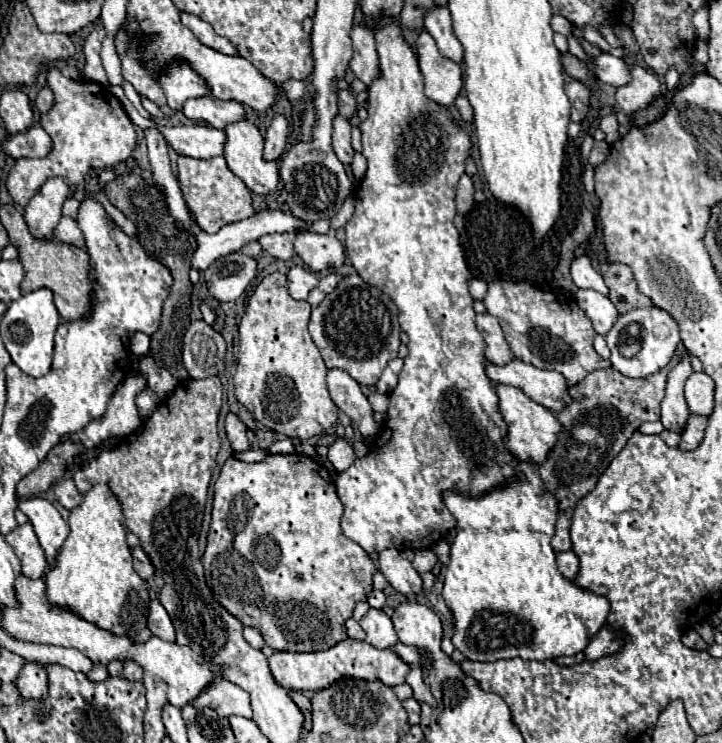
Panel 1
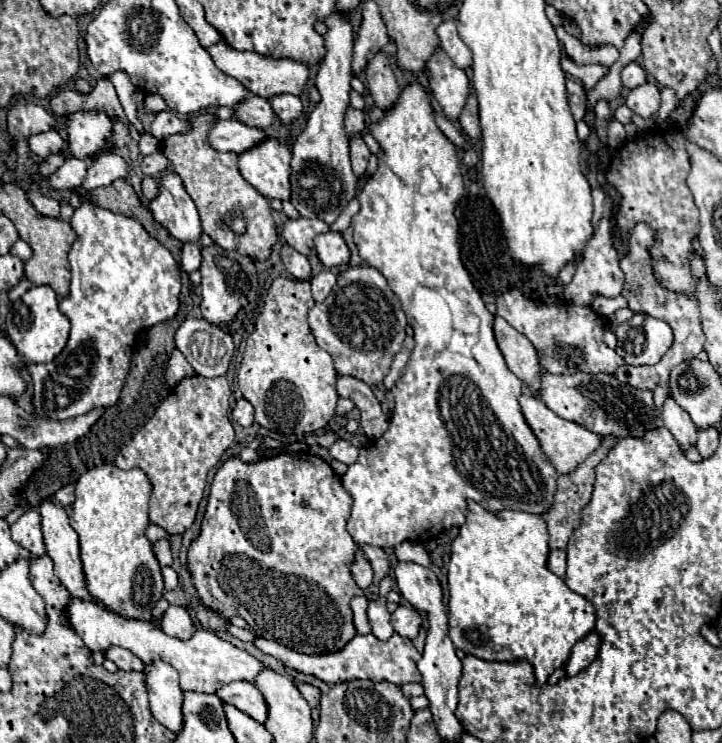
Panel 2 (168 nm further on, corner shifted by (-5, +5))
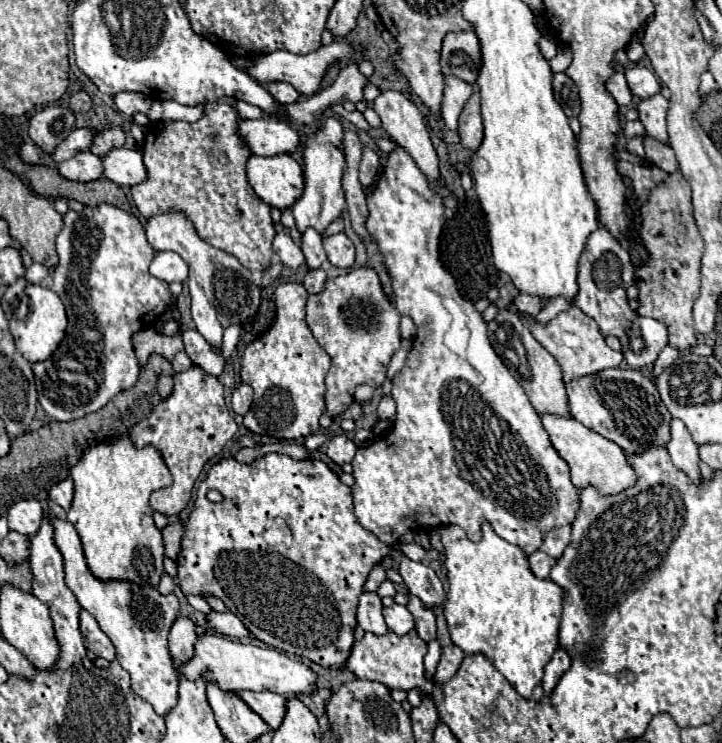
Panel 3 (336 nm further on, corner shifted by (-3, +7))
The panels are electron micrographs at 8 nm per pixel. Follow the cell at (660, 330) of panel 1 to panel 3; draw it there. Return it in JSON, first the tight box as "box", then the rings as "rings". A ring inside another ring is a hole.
{"box":[621,317,667,369],"rings":[[[639,317],[621,337],[621,345],[629,367],[639,369],[653,365],[661,349],[667,345],[667,327],[655,319]]]}

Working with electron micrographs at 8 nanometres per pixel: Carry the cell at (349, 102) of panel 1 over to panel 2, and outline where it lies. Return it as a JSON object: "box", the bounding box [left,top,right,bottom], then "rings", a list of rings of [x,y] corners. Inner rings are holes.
{"box":[345,107,365,135],"rings":[[[349,107],[345,113],[345,131],[347,131],[347,135],[363,133],[365,131],[365,111]]]}

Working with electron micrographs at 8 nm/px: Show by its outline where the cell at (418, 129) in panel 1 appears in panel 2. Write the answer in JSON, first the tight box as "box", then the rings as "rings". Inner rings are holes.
{"box":[341,81,557,549],"rings":[[[415,81],[409,83],[401,89],[397,101],[393,103],[393,107],[385,109],[385,115],[381,121],[371,123],[369,125],[369,133],[375,137],[375,141],[381,145],[381,151],[377,153],[379,165],[377,171],[369,177],[369,181],[365,183],[365,187],[361,189],[361,193],[357,195],[361,209],[359,213],[353,217],[353,241],[359,249],[359,255],[375,269],[379,269],[379,273],[383,273],[383,277],[387,279],[391,291],[399,297],[401,307],[407,315],[407,323],[413,327],[415,335],[415,349],[407,361],[405,373],[403,377],[393,385],[391,393],[395,397],[395,411],[391,417],[391,425],[387,429],[387,433],[383,433],[379,439],[375,439],[371,445],[361,447],[359,451],[359,459],[347,469],[347,473],[341,477],[343,487],[349,491],[349,495],[353,497],[353,509],[351,509],[351,517],[347,521],[347,531],[351,533],[351,537],[355,539],[355,543],[359,547],[363,545],[375,545],[381,549],[393,549],[395,545],[403,543],[403,541],[425,541],[425,539],[433,539],[437,537],[441,531],[451,529],[451,527],[461,527],[465,523],[465,513],[467,513],[467,499],[477,501],[479,505],[483,505],[487,511],[497,513],[501,509],[517,509],[517,511],[527,511],[527,513],[537,513],[543,515],[551,503],[553,503],[553,493],[555,493],[555,479],[557,479],[557,471],[553,469],[553,465],[549,463],[549,459],[543,455],[541,445],[537,441],[537,437],[533,435],[533,431],[529,429],[529,425],[525,423],[525,417],[519,409],[519,401],[517,397],[525,391],[525,385],[507,369],[505,359],[495,343],[493,337],[493,315],[485,309],[485,303],[479,295],[479,291],[475,289],[463,261],[461,261],[461,249],[459,249],[459,223],[453,215],[459,199],[465,193],[463,187],[463,177],[459,171],[459,157],[457,157],[457,149],[455,145],[443,135],[443,131],[437,127],[435,123],[435,111],[431,105],[431,95],[425,91],[425,87]]]}

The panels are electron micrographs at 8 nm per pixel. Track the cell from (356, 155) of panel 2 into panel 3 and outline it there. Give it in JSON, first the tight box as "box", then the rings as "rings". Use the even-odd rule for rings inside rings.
{"box":[359,149,381,189],"rings":[[[363,149],[363,159],[361,159],[361,167],[359,167],[361,185],[363,185],[365,189],[373,187],[375,181],[377,181],[379,171],[381,171],[381,165],[379,165],[377,153],[371,151],[371,149]]]}

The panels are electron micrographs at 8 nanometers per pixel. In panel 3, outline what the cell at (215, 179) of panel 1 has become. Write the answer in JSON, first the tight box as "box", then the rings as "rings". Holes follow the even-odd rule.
{"box":[131,101,275,273],"rings":[[[217,101],[217,103],[209,103],[205,107],[205,115],[195,123],[187,123],[187,121],[151,123],[145,129],[145,141],[143,141],[143,161],[149,179],[139,185],[133,185],[131,197],[143,219],[169,211],[185,213],[203,241],[237,257],[239,263],[249,271],[263,273],[271,265],[271,257],[273,257],[271,241],[275,237],[275,227],[269,215],[271,207],[267,203],[261,203],[261,199],[253,195],[253,187],[249,187],[245,175],[245,163],[253,153],[249,151],[245,139],[239,135],[239,121],[241,119],[233,105],[225,101]]]}

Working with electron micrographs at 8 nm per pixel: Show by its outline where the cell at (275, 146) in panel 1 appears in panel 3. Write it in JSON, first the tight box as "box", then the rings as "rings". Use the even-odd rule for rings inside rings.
{"box":[267,81,299,105],"rings":[[[273,81],[267,85],[267,91],[283,105],[289,105],[289,103],[295,103],[299,99],[299,93],[295,91],[295,87],[291,83],[285,83],[285,81]]]}

